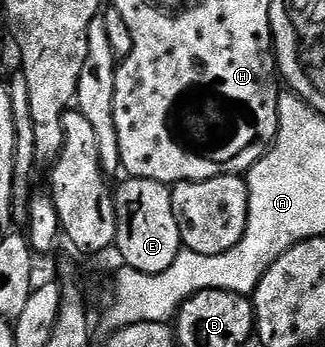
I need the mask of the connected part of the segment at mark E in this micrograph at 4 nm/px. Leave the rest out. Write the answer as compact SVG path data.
M129 177L121 186L116 186L115 200L117 203L117 243L116 252L121 252L121 257L126 266L135 271L144 273L162 273L175 263L175 259L183 248L179 235L179 223L175 223L175 211L173 210L173 194L170 186L152 181L151 179L139 179Z

